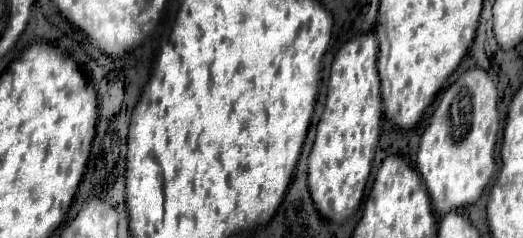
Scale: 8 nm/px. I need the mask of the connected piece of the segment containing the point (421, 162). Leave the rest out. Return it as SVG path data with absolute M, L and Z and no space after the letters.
M482 68L466 70L450 84L440 98L416 154L416 168L428 188L432 206L438 214L452 212L460 206L476 202L494 176L494 146L498 138L498 92L488 72Z

